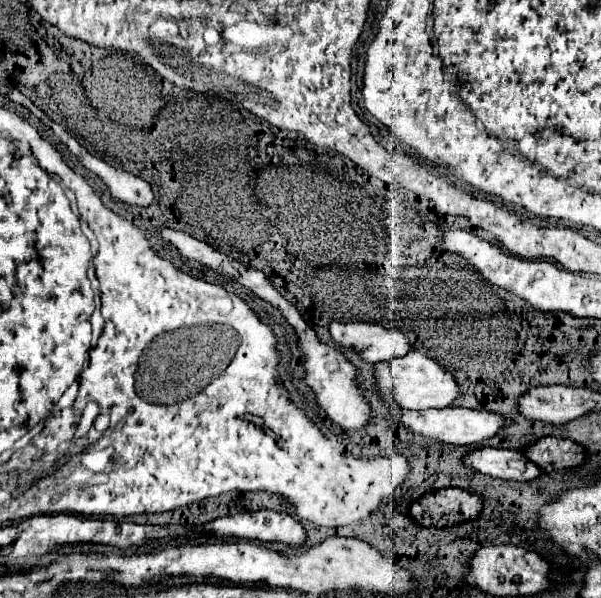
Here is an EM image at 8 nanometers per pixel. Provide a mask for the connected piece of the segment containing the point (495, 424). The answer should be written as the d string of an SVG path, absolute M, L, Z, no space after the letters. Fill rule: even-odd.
M448 407L448 409L426 409L426 411L408 411L404 409L400 421L414 433L438 439L448 445L478 445L486 439L492 439L506 427L506 419L502 413L480 411L480 409L464 409L464 407Z

